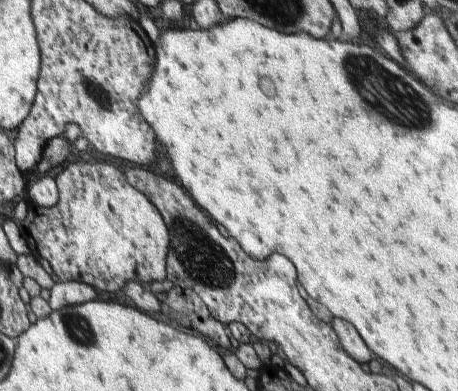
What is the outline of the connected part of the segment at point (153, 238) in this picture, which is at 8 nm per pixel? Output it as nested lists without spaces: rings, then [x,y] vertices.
[[[73,162],[57,176],[60,191],[58,202],[50,208],[30,204],[28,215],[19,223],[31,253],[36,258],[46,258],[61,282],[78,281],[102,290],[118,292],[129,282],[148,284],[166,280],[166,254],[170,246],[168,226],[160,216],[157,206],[134,187],[125,172],[108,162]]]

